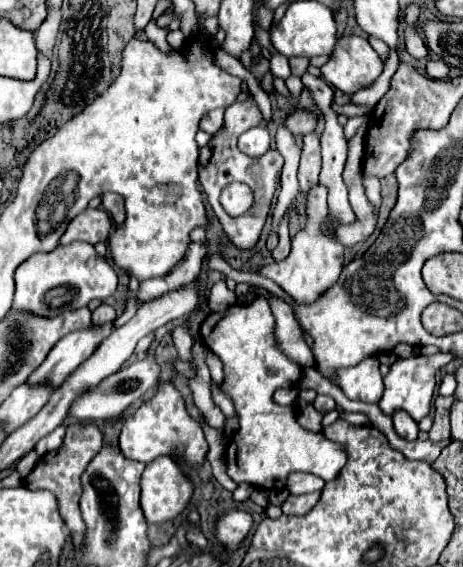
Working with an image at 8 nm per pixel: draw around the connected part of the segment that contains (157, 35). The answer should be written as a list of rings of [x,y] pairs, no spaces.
[[[151,20],[145,28],[148,39],[164,53],[170,53],[172,48],[168,44],[166,37],[168,31],[157,26],[155,20]]]

